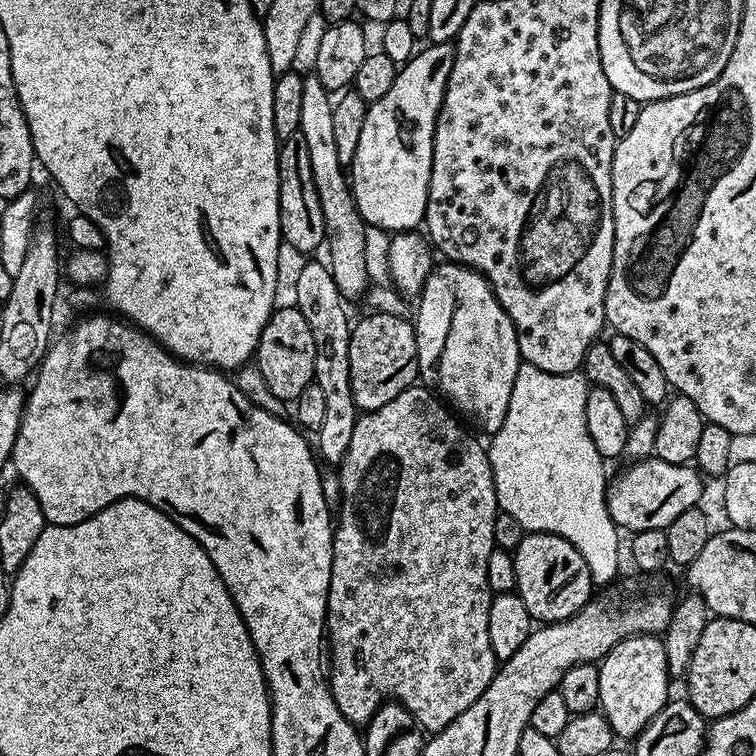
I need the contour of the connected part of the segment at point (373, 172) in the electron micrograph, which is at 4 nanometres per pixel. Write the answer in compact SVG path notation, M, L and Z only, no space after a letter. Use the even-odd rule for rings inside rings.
M427 46L421 47L419 51L408 59L408 63L399 65L396 77L394 78L394 86L390 90L386 90L386 94L382 98L378 98L368 105L368 113L366 114L366 122L362 122L362 138L358 138L358 150L354 150L354 158L350 165L350 187L352 197L357 208L360 209L360 216L364 219L365 225L384 224L384 228L388 234L397 232L411 232L419 229L424 222L424 202L426 193L430 186L430 170L432 169L432 145L434 144L434 121L438 118L438 110L442 106L441 96L446 94L446 82L450 78L449 68L454 66L455 47L444 46Z

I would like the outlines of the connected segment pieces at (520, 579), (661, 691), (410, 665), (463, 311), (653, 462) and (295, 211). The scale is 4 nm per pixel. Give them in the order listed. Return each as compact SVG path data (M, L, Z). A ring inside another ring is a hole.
M530 532L524 535L522 542L512 552L514 562L514 574L516 575L515 593L526 602L526 610L532 615L533 621L544 624L556 624L560 620L569 620L582 606L586 606L588 601L593 599L594 585L590 578L590 570L586 562L582 562L582 554L566 542L566 538L555 536L549 532Z
M659 635L626 638L605 654L598 667L599 711L610 722L613 737L620 739L621 736L622 739L631 741L670 699L670 675L663 639Z
M413 386L402 390L402 394L398 394L398 398L393 398L392 401L386 402L386 406L378 406L378 410L357 415L354 435L350 437L350 447L346 450L346 458L338 466L338 472L340 472L340 513L337 511L334 516L332 569L330 570L328 614L326 617L326 652L327 655L328 652L332 655L332 673L327 673L326 679L328 681L328 687L332 690L332 697L338 706L338 710L342 710L344 717L355 726L367 724L368 719L380 709L381 704L388 701L401 704L408 710L413 718L419 722L425 733L435 734L441 732L446 726L450 726L450 722L454 722L454 718L458 718L458 714L462 714L462 710L470 710L470 706L474 706L474 702L478 702L478 698L482 698L486 686L490 686L490 682L496 676L498 661L494 650L490 646L490 606L492 605L492 597L494 594L486 582L486 562L490 559L493 548L496 547L496 543L494 542L494 518L498 511L498 505L496 502L494 474L492 473L492 463L488 460L487 447L485 447L483 443L480 445L455 418L457 419L446 407L445 401L441 399L435 391L429 390L424 386Z
M440 263L433 267L432 273L426 278L418 297L420 305L416 308L416 316L414 315L420 367L418 376L429 389L439 393L457 413L465 412L466 415L472 416L473 422L482 431L495 434L506 418L510 390L522 363L514 322L510 322L506 310L502 310L498 298L493 294L487 278L480 272L467 268L465 264Z
M655 458L638 460L627 466L629 468L621 476L613 475L608 485L610 518L625 533L659 528L666 530L678 514L697 507L705 481L695 467Z
M300 135L285 136L280 149L280 234L285 245L296 252L312 252L325 243L322 202L318 202L318 186L314 186L314 173L310 170L310 150L306 150L306 138Z

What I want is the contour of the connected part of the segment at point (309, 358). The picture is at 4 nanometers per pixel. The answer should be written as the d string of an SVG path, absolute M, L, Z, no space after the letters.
M294 306L288 308L277 307L272 316L266 322L266 326L260 335L260 341L256 347L254 363L258 370L262 372L266 380L266 386L270 388L270 393L276 395L278 399L285 402L295 402L298 394L306 390L308 384L314 380L314 334L310 334L310 325L306 323L306 318Z

